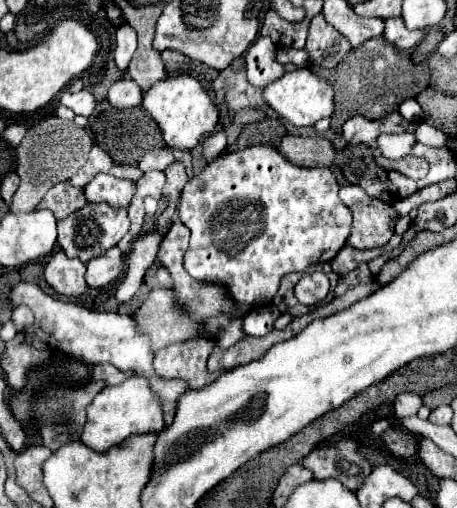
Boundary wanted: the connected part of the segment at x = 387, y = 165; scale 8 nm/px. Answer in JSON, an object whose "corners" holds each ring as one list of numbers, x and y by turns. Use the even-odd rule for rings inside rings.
{"corners":[[406,156,402,160,396,160,396,162,390,162,386,158,378,158,379,166,383,166,386,170,396,170,404,176,408,176,410,180,420,180,428,174,428,162,418,158,418,156]]}

